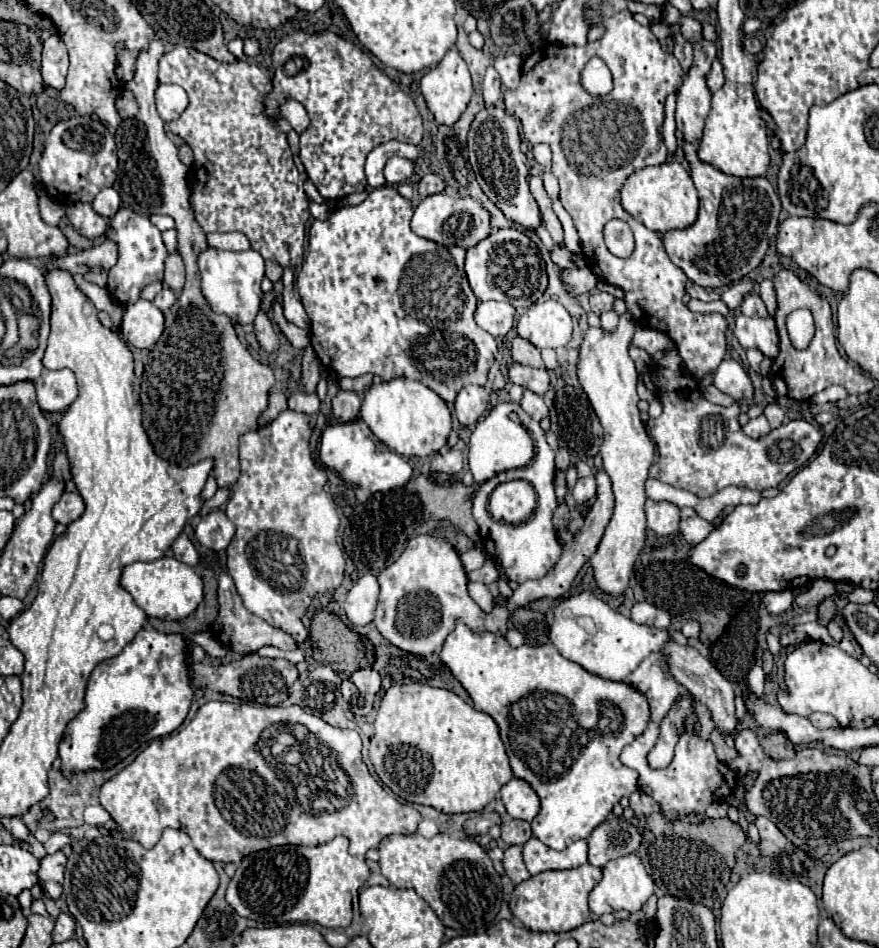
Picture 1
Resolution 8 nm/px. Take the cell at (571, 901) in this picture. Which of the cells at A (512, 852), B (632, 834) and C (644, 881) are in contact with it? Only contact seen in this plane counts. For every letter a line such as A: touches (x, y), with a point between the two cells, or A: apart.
A: touches (523, 881)
B: touches (593, 865)
C: touches (591, 890)

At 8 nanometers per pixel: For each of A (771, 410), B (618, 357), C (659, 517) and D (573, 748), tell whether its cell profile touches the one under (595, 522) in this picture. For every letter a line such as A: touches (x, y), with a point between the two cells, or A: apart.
A: apart
B: touches (612, 512)
C: apart
D: touches (494, 633)

